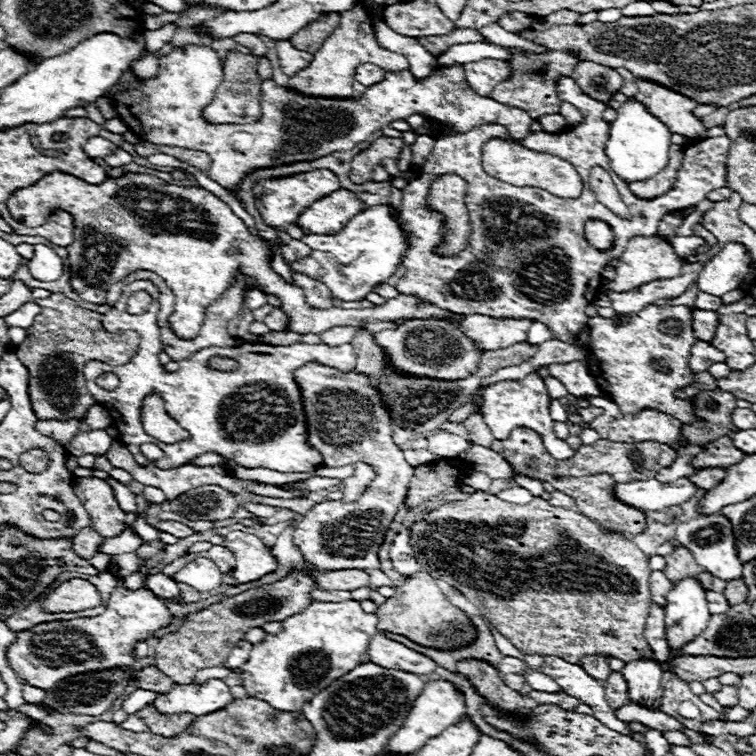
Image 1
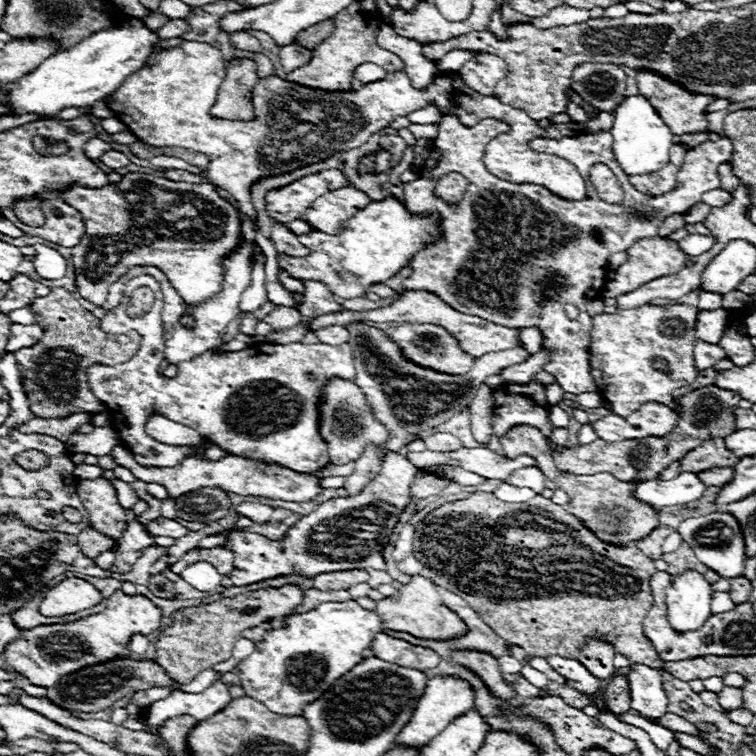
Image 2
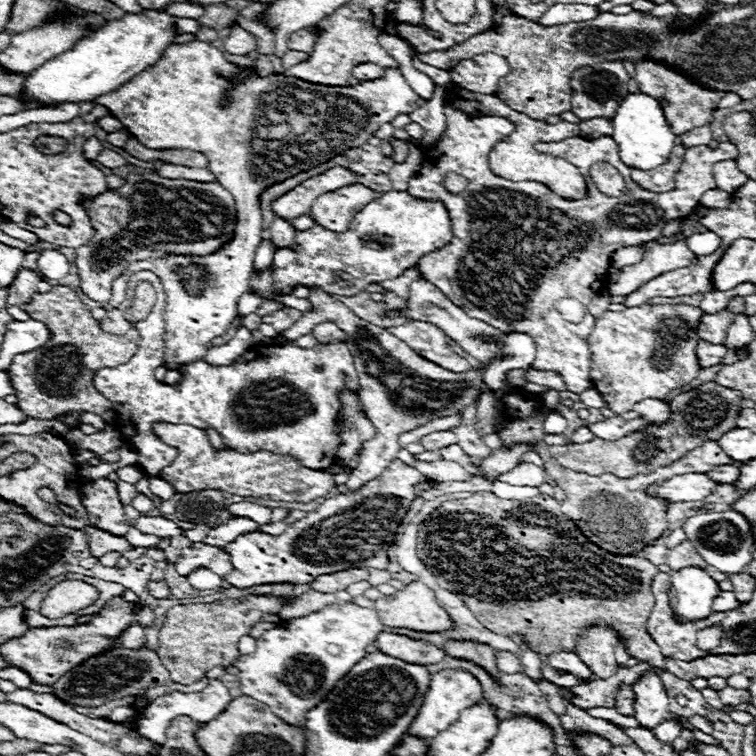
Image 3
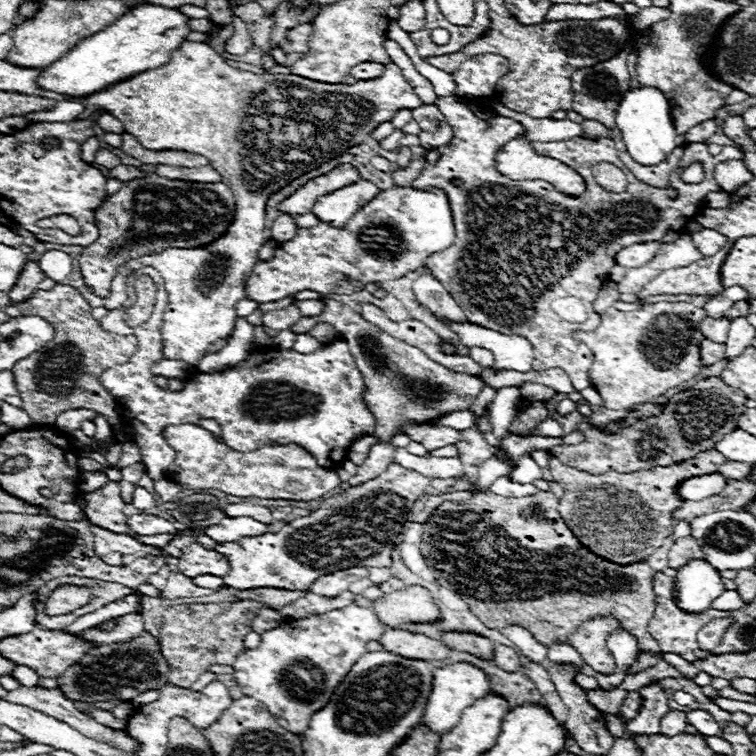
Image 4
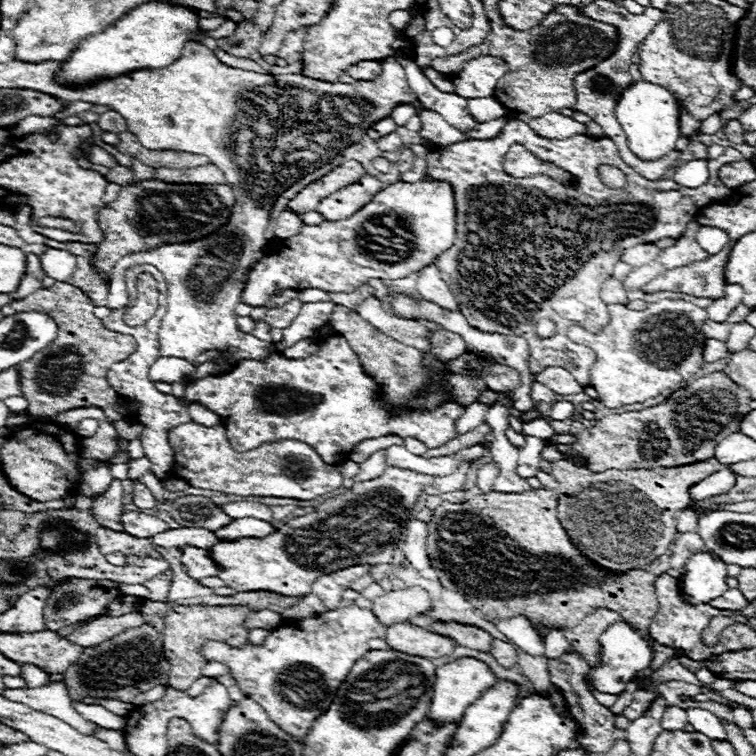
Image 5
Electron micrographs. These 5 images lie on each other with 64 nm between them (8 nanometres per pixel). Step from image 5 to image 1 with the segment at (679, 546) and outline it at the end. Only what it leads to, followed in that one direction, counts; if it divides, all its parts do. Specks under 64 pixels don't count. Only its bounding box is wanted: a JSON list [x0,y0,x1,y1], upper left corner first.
[664,546,704,582]

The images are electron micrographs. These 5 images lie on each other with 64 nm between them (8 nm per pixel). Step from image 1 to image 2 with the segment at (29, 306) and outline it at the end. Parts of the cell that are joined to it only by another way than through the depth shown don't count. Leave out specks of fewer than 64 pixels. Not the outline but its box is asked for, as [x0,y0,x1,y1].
[10,306,34,324]

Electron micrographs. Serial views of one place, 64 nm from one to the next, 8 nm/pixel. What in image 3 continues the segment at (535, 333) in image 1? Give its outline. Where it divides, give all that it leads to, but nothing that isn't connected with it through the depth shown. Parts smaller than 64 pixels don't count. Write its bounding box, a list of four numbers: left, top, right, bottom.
[484,334,536,390]

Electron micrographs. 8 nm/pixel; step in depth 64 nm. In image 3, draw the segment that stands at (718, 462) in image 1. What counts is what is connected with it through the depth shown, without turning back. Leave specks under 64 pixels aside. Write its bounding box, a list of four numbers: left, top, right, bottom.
[500,406,730,556]

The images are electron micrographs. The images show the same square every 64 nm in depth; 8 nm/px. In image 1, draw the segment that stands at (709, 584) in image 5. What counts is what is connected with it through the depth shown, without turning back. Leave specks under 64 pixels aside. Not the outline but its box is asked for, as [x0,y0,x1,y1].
[666,576,710,648]

